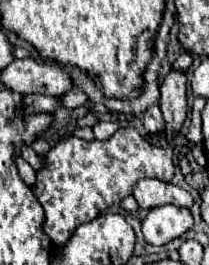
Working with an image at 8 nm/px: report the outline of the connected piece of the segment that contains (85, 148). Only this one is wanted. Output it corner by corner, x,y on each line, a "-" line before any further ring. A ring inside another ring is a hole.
121,127
107,141
69,137
67,141
53,145
45,155
41,155
43,167
35,171
37,181
31,187
45,211
43,231
61,247
73,235
77,225
93,221
101,211
121,203
121,199
131,195
133,185
139,179
155,177
169,183
175,173
173,149
187,145
185,136
180,136
167,147
155,147
133,127

